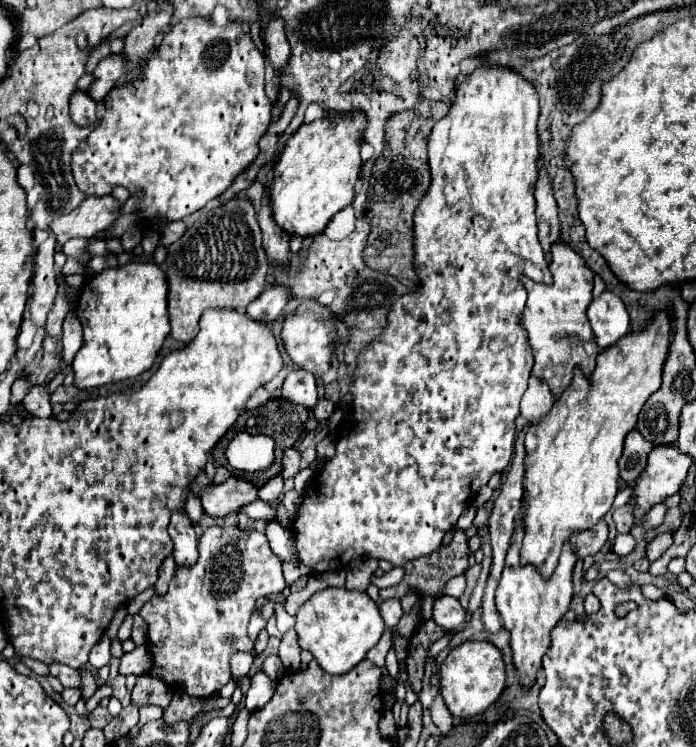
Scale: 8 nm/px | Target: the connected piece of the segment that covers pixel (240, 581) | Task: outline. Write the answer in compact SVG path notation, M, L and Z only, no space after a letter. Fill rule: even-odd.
M209 527L209 529L205 529L203 537L199 539L199 559L197 559L197 563L195 563L193 567L181 567L181 569L177 569L175 577L173 577L171 583L169 583L167 595L163 595L163 597L153 597L153 599L147 601L147 603L143 605L143 609L139 611L139 615L145 619L145 623L147 623L147 627L149 627L149 631L147 631L147 647L149 647L149 653L151 653L151 657L153 657L153 667L151 667L149 675L161 679L165 685L169 685L169 687L173 687L173 689L179 689L179 691L183 691L183 693L187 693L187 695L191 695L191 697L207 699L207 697L211 697L213 693L219 693L219 691L225 687L225 683L231 679L231 671L229 671L231 655L237 653L237 651L253 651L253 643L251 643L251 639L247 637L247 625L249 625L249 617L251 617L251 611L253 611L257 599L263 597L263 595L269 595L269 593L281 593L281 591L285 589L285 585L287 585L287 583L285 583L285 579L283 579L281 561L279 561L279 557L271 551L271 547L269 547L269 543L267 543L267 537L265 537L263 533L257 533L257 531L251 531L251 529L243 529L243 531L241 531L241 529L237 529L237 527ZM227 635L235 635L235 641L233 641L233 643L227 643L227 641L225 641Z

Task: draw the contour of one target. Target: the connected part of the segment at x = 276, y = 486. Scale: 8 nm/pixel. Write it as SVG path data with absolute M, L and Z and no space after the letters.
M277 475L259 489L259 499L267 503L275 503L281 499L281 489L283 489L283 477Z

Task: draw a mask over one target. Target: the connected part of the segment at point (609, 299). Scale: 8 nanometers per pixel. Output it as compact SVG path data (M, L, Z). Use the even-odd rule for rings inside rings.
M603 291L589 305L589 321L593 339L599 349L607 349L615 345L629 333L629 313L617 295L611 291Z

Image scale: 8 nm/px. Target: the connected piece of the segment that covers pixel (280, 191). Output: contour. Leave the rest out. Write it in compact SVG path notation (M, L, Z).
M361 113L325 117L301 125L281 151L269 183L269 203L275 223L289 235L311 237L321 233L331 217L351 205L353 185L359 179L359 145L365 129Z

